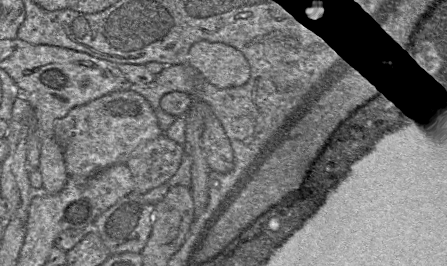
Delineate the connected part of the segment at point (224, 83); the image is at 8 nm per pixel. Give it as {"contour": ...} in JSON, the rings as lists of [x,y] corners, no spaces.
{"contour":[[[194,43],[187,64],[217,88],[239,87],[249,78],[249,66],[243,54],[224,43]]]}

